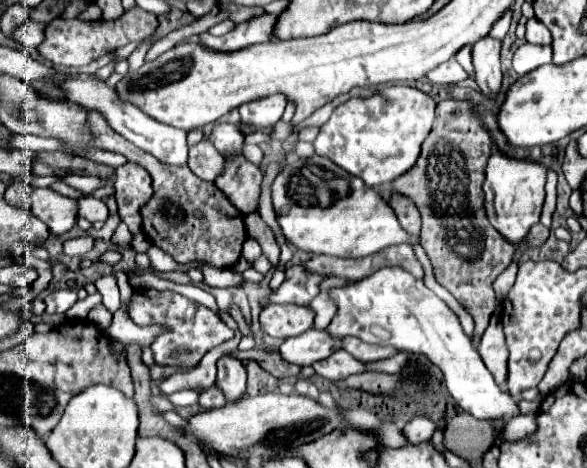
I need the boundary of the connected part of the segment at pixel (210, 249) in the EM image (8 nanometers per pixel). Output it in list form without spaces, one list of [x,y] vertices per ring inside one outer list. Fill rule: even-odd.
[[[92,114],[92,132],[96,134],[96,146],[122,154],[128,160],[140,164],[152,176],[154,196],[142,208],[142,232],[154,246],[164,250],[178,264],[192,260],[206,260],[216,268],[230,268],[242,256],[242,244],[246,240],[246,226],[242,214],[224,198],[224,194],[212,184],[200,180],[188,166],[168,166],[156,160],[152,154],[124,142],[118,134],[108,130],[108,124],[100,114]]]

